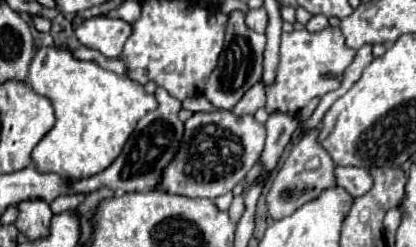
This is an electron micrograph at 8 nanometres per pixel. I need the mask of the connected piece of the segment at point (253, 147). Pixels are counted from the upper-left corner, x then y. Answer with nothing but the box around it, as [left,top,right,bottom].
[157,110,265,198]

